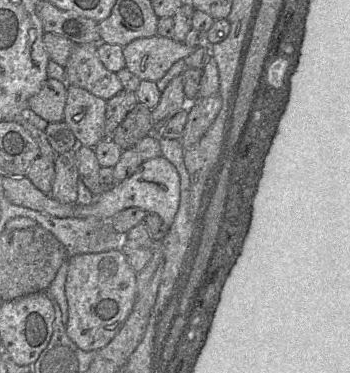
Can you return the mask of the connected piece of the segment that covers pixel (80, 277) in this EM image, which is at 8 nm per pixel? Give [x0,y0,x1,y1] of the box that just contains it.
[65,249,137,351]

